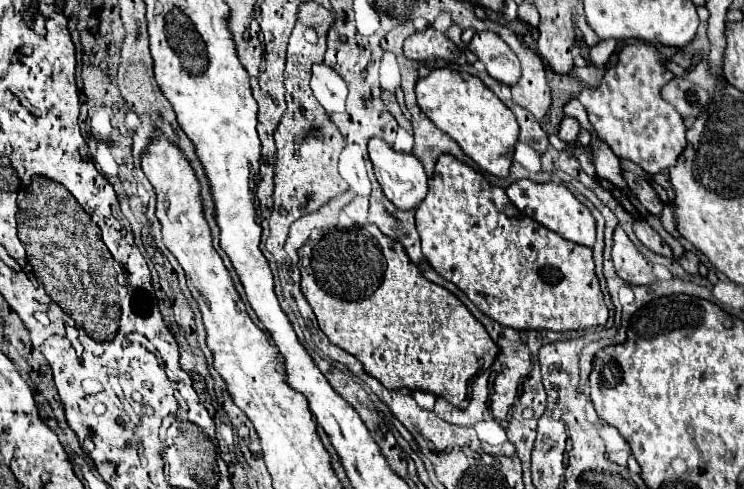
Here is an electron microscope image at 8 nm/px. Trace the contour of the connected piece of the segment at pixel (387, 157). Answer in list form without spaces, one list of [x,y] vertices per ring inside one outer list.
[[[371,138],[369,140],[369,158],[373,162],[373,170],[375,176],[383,188],[383,194],[399,208],[399,210],[413,210],[419,206],[419,202],[425,198],[425,194],[429,192],[427,186],[427,174],[421,166],[421,162],[413,156],[413,154],[401,154],[395,152],[385,140],[381,138]]]

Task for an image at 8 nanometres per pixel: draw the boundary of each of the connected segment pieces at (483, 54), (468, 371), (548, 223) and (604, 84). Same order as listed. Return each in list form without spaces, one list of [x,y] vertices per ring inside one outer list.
[[[477,32],[469,42],[469,48],[495,80],[507,86],[513,86],[519,80],[519,58],[497,32]]]
[[[363,224],[363,226],[351,226],[351,228],[345,228],[345,230],[331,230],[327,232],[325,236],[321,236],[319,240],[315,242],[307,242],[305,246],[299,248],[299,262],[301,262],[301,292],[303,296],[307,298],[307,302],[311,304],[315,316],[317,316],[317,322],[319,322],[319,328],[323,330],[323,334],[339,348],[343,348],[345,352],[353,354],[365,368],[365,372],[373,378],[377,378],[383,386],[391,388],[391,390],[401,390],[401,388],[409,388],[409,390],[425,390],[425,392],[433,392],[445,400],[449,400],[451,404],[455,404],[457,408],[467,408],[469,404],[469,398],[471,398],[471,382],[473,378],[483,372],[485,368],[489,368],[499,352],[499,348],[495,346],[495,342],[489,338],[487,330],[483,328],[483,324],[479,320],[473,318],[473,314],[467,310],[467,306],[457,298],[453,296],[449,290],[445,290],[443,286],[437,286],[433,282],[429,282],[421,272],[419,268],[409,260],[409,256],[405,254],[405,248],[385,236],[375,224]]]
[[[517,180],[505,192],[507,192],[509,200],[513,202],[513,206],[521,214],[525,214],[525,216],[533,218],[535,222],[539,222],[541,226],[557,232],[565,240],[571,240],[571,242],[577,242],[583,246],[595,244],[595,218],[593,218],[593,214],[563,184],[555,184],[555,182],[537,184],[533,180]]]
[[[635,40],[633,44],[623,46],[617,54],[617,64],[605,70],[599,86],[585,88],[577,96],[587,110],[597,136],[605,140],[617,156],[633,160],[651,176],[671,168],[687,144],[687,128],[681,116],[659,96],[663,86],[675,77],[666,69],[667,61],[655,44]]]

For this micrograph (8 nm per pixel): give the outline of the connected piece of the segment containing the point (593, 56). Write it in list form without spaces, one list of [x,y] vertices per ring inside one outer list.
[[[605,40],[605,42],[595,44],[595,46],[589,50],[589,62],[591,62],[595,68],[605,68],[605,64],[609,62],[611,54],[615,52],[615,48],[617,48],[617,42],[615,42],[615,40]]]

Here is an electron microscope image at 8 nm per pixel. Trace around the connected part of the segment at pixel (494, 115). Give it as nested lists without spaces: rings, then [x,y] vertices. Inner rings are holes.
[[[437,68],[437,70],[431,70],[427,78],[421,78],[417,82],[415,92],[417,92],[417,104],[421,106],[425,116],[439,130],[449,134],[461,146],[461,150],[471,160],[477,162],[477,166],[483,172],[489,172],[489,174],[499,176],[499,178],[505,178],[509,174],[513,150],[515,150],[515,144],[517,144],[517,138],[519,138],[519,124],[517,124],[513,112],[477,76],[461,74],[461,72],[455,72],[455,70],[449,70],[449,68]]]

